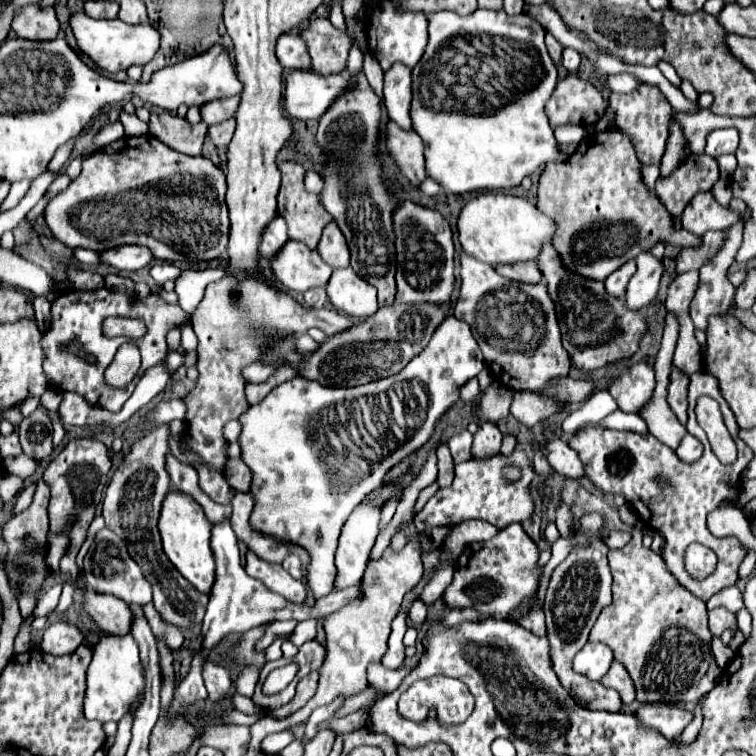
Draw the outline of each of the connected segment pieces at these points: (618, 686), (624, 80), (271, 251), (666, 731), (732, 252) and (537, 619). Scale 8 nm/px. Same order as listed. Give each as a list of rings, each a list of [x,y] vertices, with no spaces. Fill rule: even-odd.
[[[613,661],[611,663],[611,669],[607,671],[607,675],[601,679],[603,687],[611,687],[615,691],[619,691],[621,695],[621,701],[625,705],[633,703],[635,701],[635,687],[633,687],[633,681],[627,673],[627,669],[619,663],[619,661]]]
[[[617,73],[617,75],[609,75],[609,87],[615,93],[629,93],[635,91],[639,85],[643,85],[643,81],[639,81],[635,75],[631,73]]]
[[[283,217],[273,219],[273,221],[267,225],[267,231],[265,231],[263,241],[261,241],[261,245],[259,245],[261,259],[265,259],[265,263],[269,263],[269,261],[273,259],[273,255],[277,255],[277,251],[281,251],[281,247],[285,247],[287,241],[289,241],[289,235],[287,235],[285,219],[283,219]]]
[[[651,703],[639,707],[633,715],[637,715],[637,719],[641,719],[641,723],[659,731],[669,741],[675,741],[693,719],[693,713],[689,713],[685,709],[676,705],[660,703]]]
[[[743,219],[739,223],[735,223],[731,229],[727,229],[727,241],[725,245],[721,247],[721,251],[707,263],[699,269],[701,273],[701,279],[699,279],[699,289],[697,289],[697,295],[693,297],[693,303],[689,305],[689,315],[693,319],[693,325],[701,331],[707,329],[707,321],[711,315],[725,315],[731,311],[733,307],[733,295],[735,295],[735,287],[731,283],[727,283],[727,269],[733,265],[735,261],[735,255],[737,255],[737,249],[741,247],[741,235],[743,235]]]
[[[535,609],[531,615],[523,617],[523,619],[519,621],[519,625],[523,625],[525,629],[529,629],[531,633],[535,633],[535,635],[539,635],[539,637],[547,633],[547,627],[545,627],[545,615],[543,615],[539,609]]]

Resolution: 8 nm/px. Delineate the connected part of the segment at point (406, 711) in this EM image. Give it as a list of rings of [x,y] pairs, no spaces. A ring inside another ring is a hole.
[[[431,677],[431,679],[423,679],[413,683],[399,699],[397,703],[397,711],[401,717],[411,719],[411,721],[425,721],[427,719],[427,711],[431,707],[435,707],[437,711],[437,721],[441,725],[457,725],[463,723],[471,711],[473,711],[473,695],[469,693],[469,689],[457,681],[457,679],[449,679],[449,677]]]

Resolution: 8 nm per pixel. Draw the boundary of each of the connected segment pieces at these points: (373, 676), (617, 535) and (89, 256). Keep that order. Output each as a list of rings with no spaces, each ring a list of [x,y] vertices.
[[[371,665],[369,667],[369,683],[375,687],[377,693],[381,695],[387,695],[391,691],[395,691],[399,687],[399,683],[403,681],[405,677],[405,669],[397,669],[397,671],[391,671],[383,665]]]
[[[612,531],[604,538],[605,544],[609,549],[620,549],[631,539],[631,534],[625,531]]]
[[[75,248],[75,258],[81,263],[84,263],[84,261],[86,260],[87,264],[93,265],[98,265],[100,262],[99,252],[88,249]]]

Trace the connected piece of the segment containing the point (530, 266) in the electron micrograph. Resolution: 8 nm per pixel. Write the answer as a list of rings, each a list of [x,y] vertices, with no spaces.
[[[515,263],[515,265],[497,265],[497,273],[519,283],[539,283],[543,281],[541,269],[537,263]]]

